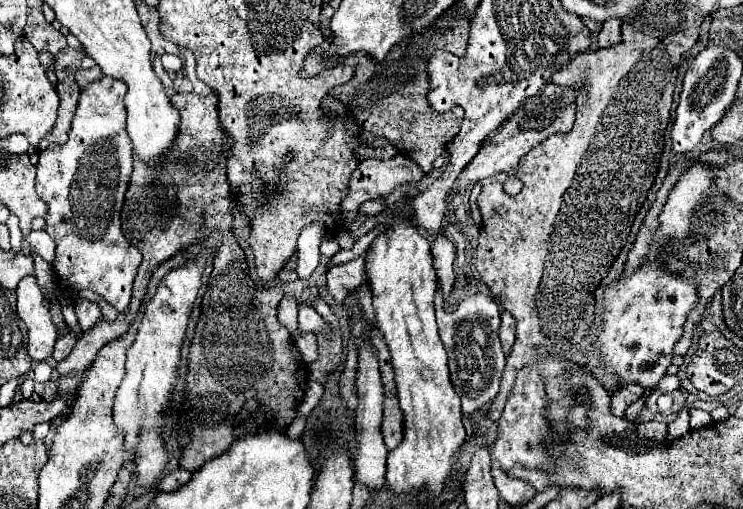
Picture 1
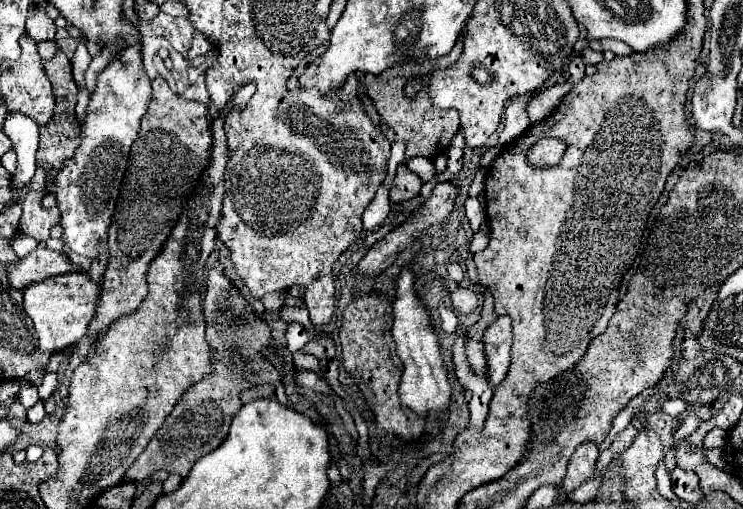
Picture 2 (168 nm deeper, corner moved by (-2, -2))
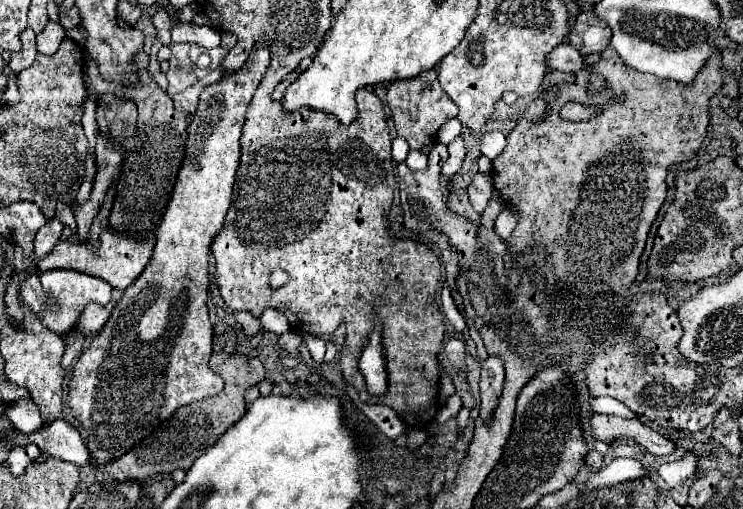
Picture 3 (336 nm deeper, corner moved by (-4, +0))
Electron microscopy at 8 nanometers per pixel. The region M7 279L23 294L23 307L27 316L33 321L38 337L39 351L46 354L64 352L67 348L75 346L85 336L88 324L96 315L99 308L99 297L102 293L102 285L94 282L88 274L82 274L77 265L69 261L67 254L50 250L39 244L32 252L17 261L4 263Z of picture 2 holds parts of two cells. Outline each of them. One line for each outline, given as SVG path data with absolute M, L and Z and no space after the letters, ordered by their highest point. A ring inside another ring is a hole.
M39 244L32 252L17 261L4 263L7 279L18 290L50 276L78 272L78 266L69 261L67 254L50 250Z
M80 271L50 276L22 290L23 307L27 316L33 321L39 351L57 354L75 346L85 336L88 324L96 315L100 293L102 293L102 285Z

